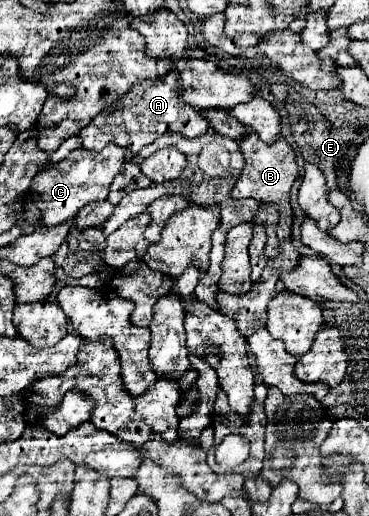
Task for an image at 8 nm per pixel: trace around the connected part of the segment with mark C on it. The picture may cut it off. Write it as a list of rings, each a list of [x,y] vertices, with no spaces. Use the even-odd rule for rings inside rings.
[[[107,145],[99,153],[87,151],[87,149],[77,149],[77,151],[71,151],[61,163],[55,163],[49,169],[39,171],[31,181],[29,193],[35,201],[35,205],[39,205],[39,209],[41,209],[43,223],[47,227],[59,225],[67,219],[73,219],[83,205],[103,201],[109,193],[109,187],[111,187],[115,175],[121,171],[125,159],[127,159],[127,149],[117,147],[117,145]]]

